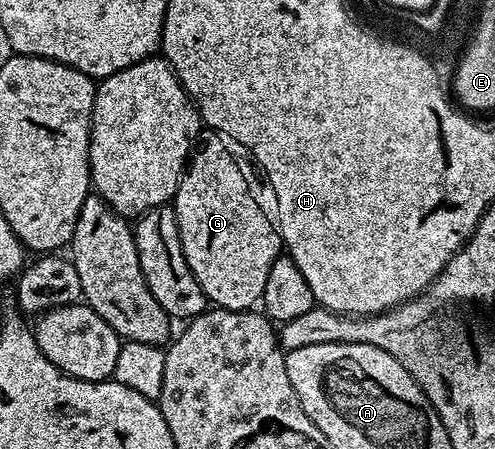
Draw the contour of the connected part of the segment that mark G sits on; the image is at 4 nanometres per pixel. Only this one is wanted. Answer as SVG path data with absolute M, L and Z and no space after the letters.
M214 130L206 134L207 141L192 151L183 169L173 201L181 250L185 250L193 278L214 307L245 312L262 301L269 266L280 255L271 232L273 220L264 205L255 201L242 166L227 149L228 141Z

